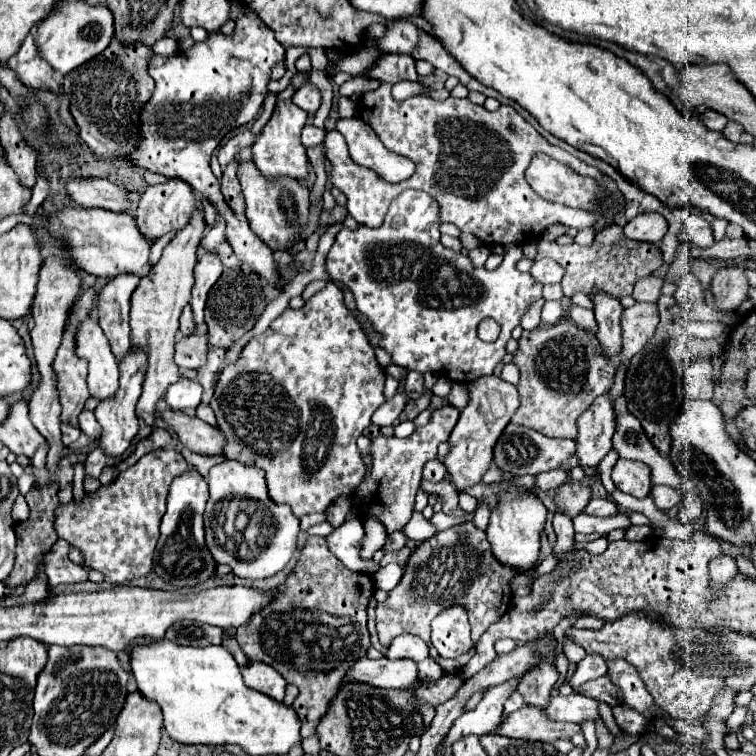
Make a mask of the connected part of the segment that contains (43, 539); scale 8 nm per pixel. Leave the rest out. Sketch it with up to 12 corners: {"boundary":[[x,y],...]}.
{"boundary":[[57,488],[31,490],[31,514],[15,524],[17,558],[9,588],[29,584],[55,544]]}

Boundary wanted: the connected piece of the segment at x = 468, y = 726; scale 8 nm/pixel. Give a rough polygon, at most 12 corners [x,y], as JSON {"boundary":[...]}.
{"boundary":[[521,678],[485,690],[477,708],[455,720],[443,740],[491,734],[499,726],[503,704]]}

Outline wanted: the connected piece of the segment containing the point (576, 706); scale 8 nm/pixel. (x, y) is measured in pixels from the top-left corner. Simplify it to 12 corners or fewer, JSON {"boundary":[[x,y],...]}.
{"boundary":[[583,694],[551,696],[543,708],[553,720],[575,722],[599,716],[597,700]]}

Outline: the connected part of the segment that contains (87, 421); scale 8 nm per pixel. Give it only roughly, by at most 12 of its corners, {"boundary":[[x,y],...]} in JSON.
{"boundary":[[83,410],[79,426],[89,440],[101,436],[101,426],[97,424],[91,410]]}

